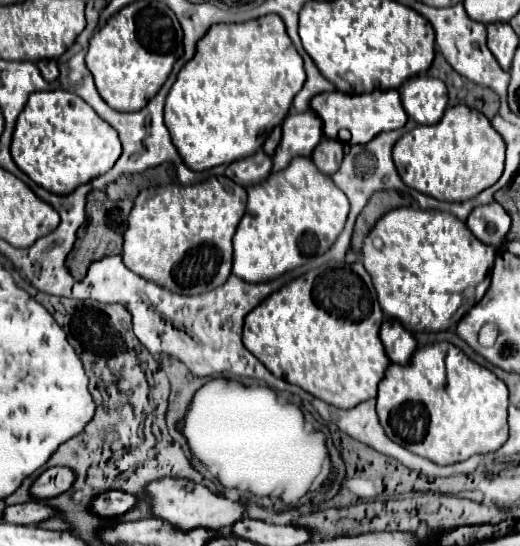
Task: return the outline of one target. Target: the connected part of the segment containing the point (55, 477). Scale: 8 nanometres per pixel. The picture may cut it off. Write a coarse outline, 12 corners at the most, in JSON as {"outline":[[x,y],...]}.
{"outline":[[48,468],[32,486],[38,500],[54,498],[72,488],[76,472]]}

